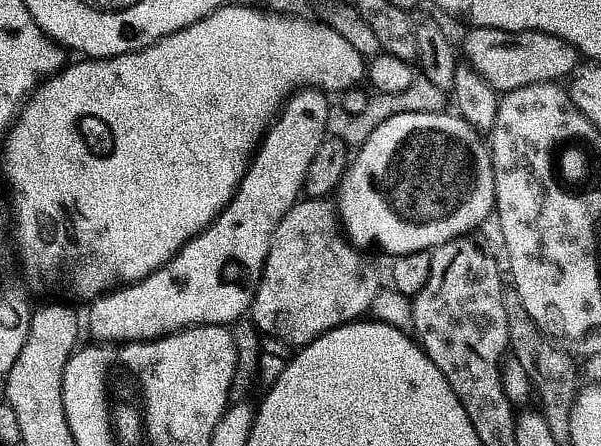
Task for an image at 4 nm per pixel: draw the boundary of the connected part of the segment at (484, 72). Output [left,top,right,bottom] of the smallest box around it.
[464,26,582,94]

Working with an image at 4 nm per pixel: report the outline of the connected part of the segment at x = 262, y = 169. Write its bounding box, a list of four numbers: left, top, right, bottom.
[86,90,331,346]

